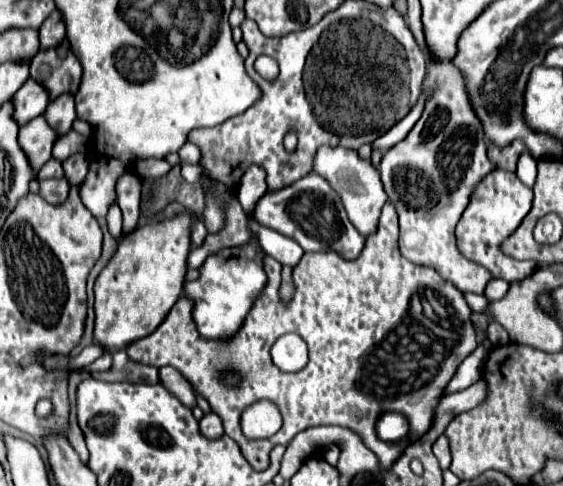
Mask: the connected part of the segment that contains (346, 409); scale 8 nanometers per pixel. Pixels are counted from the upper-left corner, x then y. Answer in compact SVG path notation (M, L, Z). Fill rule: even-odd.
M392 202L384 204L378 230L368 236L366 246L356 260L344 260L332 252L304 254L300 264L292 270L296 290L290 302L282 302L278 294L282 284L280 262L266 256L264 272L268 276L268 282L262 294L256 296L242 328L232 338L224 342L200 338L192 318L194 302L182 296L156 332L132 342L126 348L128 358L146 366L174 366L176 370L180 370L184 378L194 386L194 390L208 400L212 412L222 418L226 434L240 444L246 460L256 470L268 466L268 452L274 444L288 446L288 442L298 432L324 424L334 424L357 432L362 442L378 456L378 466L382 470L390 470L390 464L394 464L404 450L400 450L398 444L386 444L378 440L376 418L380 418L380 414L384 412L402 412L404 416L408 416L410 436L406 438L406 442L416 442L430 430L444 388L456 374L460 362L478 346L478 336L470 320L470 308L464 300L464 294L452 282L442 280L442 276L434 268L412 264L398 252L398 214ZM286 332L298 334L308 344L310 352L306 368L294 374L280 372L270 358L272 344ZM208 370L232 370L240 374L240 378L236 384L228 386L222 380L208 378ZM264 398L280 406L284 424L280 432L270 440L248 440L240 430L240 414L246 406Z

